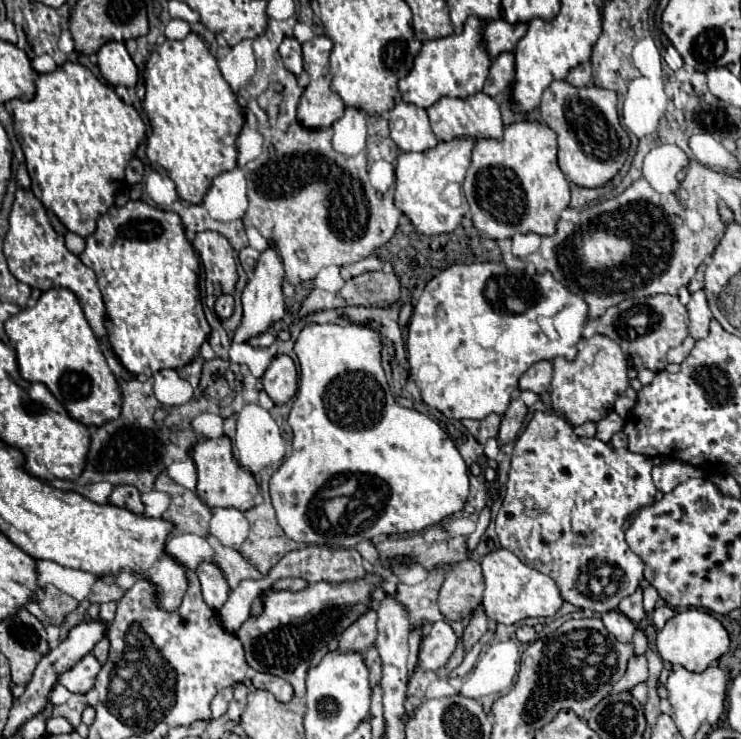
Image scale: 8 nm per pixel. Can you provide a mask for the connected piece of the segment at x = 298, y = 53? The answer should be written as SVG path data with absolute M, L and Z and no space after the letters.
M286 37L282 41L280 55L282 55L288 71L292 71L294 75L300 75L304 71L304 67L302 67L302 47L300 47L296 37Z

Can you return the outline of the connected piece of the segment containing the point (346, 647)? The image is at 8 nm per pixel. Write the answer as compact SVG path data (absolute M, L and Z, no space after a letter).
M368 611L358 623L352 623L338 641L340 653L362 653L374 645L376 639L376 613Z

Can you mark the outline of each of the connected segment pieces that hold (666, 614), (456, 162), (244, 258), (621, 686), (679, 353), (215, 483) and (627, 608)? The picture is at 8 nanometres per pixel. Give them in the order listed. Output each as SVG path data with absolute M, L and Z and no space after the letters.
M662 605L662 607L656 607L654 609L654 613L652 613L652 619L654 619L654 625L656 625L656 629L660 631L664 625L666 625L666 621L668 619L672 619L674 617L674 609L672 607L668 607L668 605Z
M454 139L450 143L438 143L438 147L424 153L402 153L396 159L394 205L412 221L418 233L430 237L450 233L460 225L468 211L462 183L470 167L472 147L472 139Z
M246 247L239 252L239 260L246 273L254 270L258 257L260 257L260 251L256 251L252 247Z
M632 657L628 663L628 669L624 673L624 677L612 687L612 693L624 693L624 691L632 691L634 685L642 683L648 679L648 669L646 669L646 657Z
M688 337L682 345L670 349L670 351L668 351L668 363L682 363L682 361L688 357L688 353L692 351L694 343L696 343L696 341L694 341L692 337Z
M218 437L218 439L206 439L196 443L196 447L192 449L194 455L194 463L198 467L198 485L196 485L196 493L198 497L206 499L208 507L234 507L240 511L252 509L254 507L254 495L258 493L258 483L254 479L254 475L250 475L248 471L242 471L242 467L238 467L238 461L232 455L232 445L230 439Z
M638 587L638 591L636 591L634 595L622 599L620 605L618 605L618 611L620 611L622 615L626 615L628 619L632 619L634 623L638 623L638 621L646 615L644 609L642 609L642 589Z

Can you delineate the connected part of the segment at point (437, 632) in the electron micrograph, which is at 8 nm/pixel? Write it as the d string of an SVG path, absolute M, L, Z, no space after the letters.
M438 621L428 629L428 633L420 643L418 665L424 671L436 671L446 663L446 659L450 659L454 649L456 649L456 635L452 627L446 621Z

